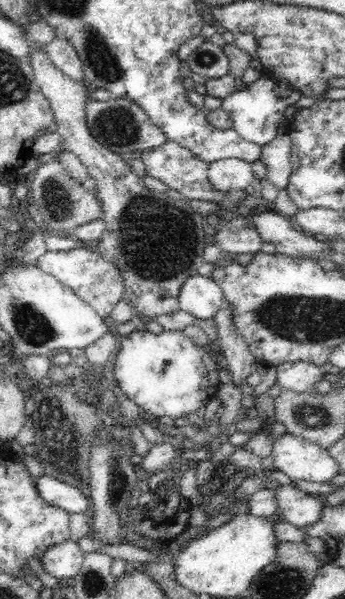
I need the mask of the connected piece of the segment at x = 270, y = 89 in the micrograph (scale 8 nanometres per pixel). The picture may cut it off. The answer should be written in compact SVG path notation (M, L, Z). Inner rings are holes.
M263 74L250 85L245 85L242 89L232 92L221 102L221 108L232 117L233 129L241 138L259 146L266 146L276 138L286 108L304 96L303 91L293 90L287 98L278 98L274 92L275 81L274 77Z

